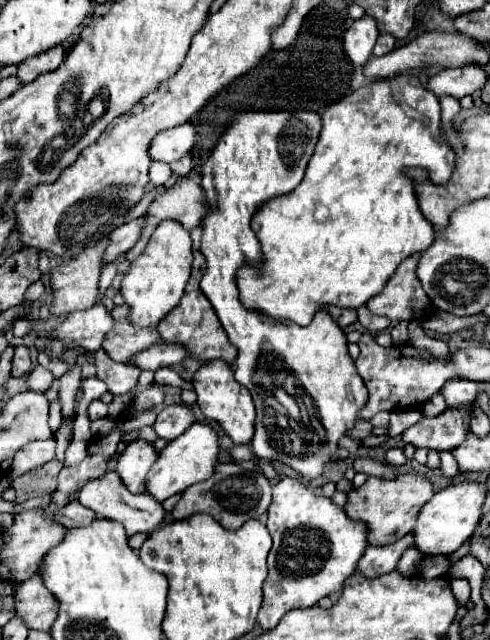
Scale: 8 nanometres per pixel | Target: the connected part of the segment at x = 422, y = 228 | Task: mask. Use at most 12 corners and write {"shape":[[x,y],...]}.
{"shape":[[417,76],[331,104],[303,182],[251,220],[241,304],[307,326],[359,308],[449,180]]}

